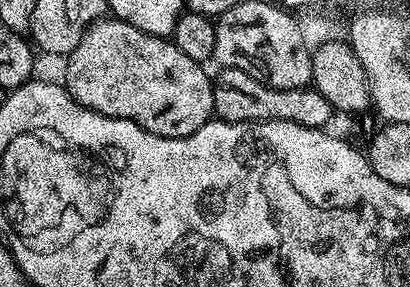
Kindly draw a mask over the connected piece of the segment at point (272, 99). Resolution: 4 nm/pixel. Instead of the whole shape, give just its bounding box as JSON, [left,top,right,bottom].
[213,69,334,129]

